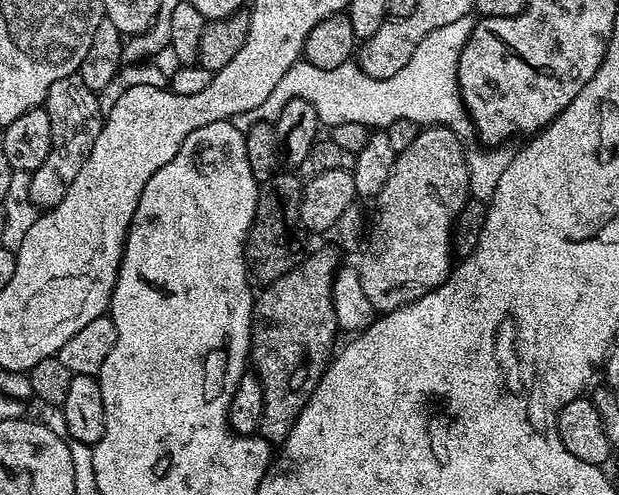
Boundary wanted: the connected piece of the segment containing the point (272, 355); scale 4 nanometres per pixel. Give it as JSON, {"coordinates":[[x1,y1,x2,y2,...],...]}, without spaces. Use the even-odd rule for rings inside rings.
{"coordinates":[[319,249,308,257,306,254,299,264,294,265,285,275,281,275,281,279,270,282,264,288,267,290,260,297,258,294,254,298,251,310,252,347,249,361,265,395,265,411,261,411,261,427,258,436,264,437,266,441,282,443,289,435,289,431,293,431,293,423,297,423,297,415,301,415,305,403,313,395,336,348,335,333,340,332,340,327,333,307,333,287,335,274,341,262,339,262,340,250,335,249]]}

